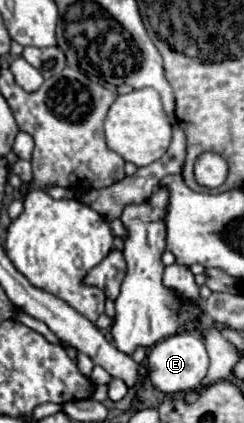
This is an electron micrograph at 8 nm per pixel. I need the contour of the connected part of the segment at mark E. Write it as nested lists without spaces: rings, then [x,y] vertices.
[[[183,332],[183,334],[173,334],[157,342],[151,348],[147,366],[149,366],[149,378],[157,390],[161,390],[163,394],[177,394],[177,392],[189,392],[199,388],[209,368],[209,356],[207,356],[203,338]]]

